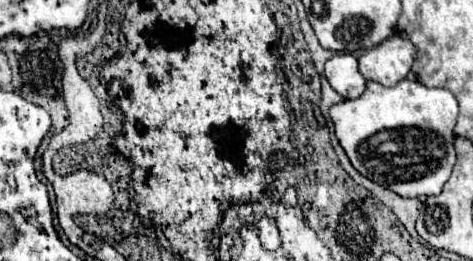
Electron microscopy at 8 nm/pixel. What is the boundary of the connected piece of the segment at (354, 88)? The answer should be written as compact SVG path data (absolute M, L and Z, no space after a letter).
M335 54L325 64L325 78L343 98L359 98L365 90L365 78L357 70L357 58L351 54Z

